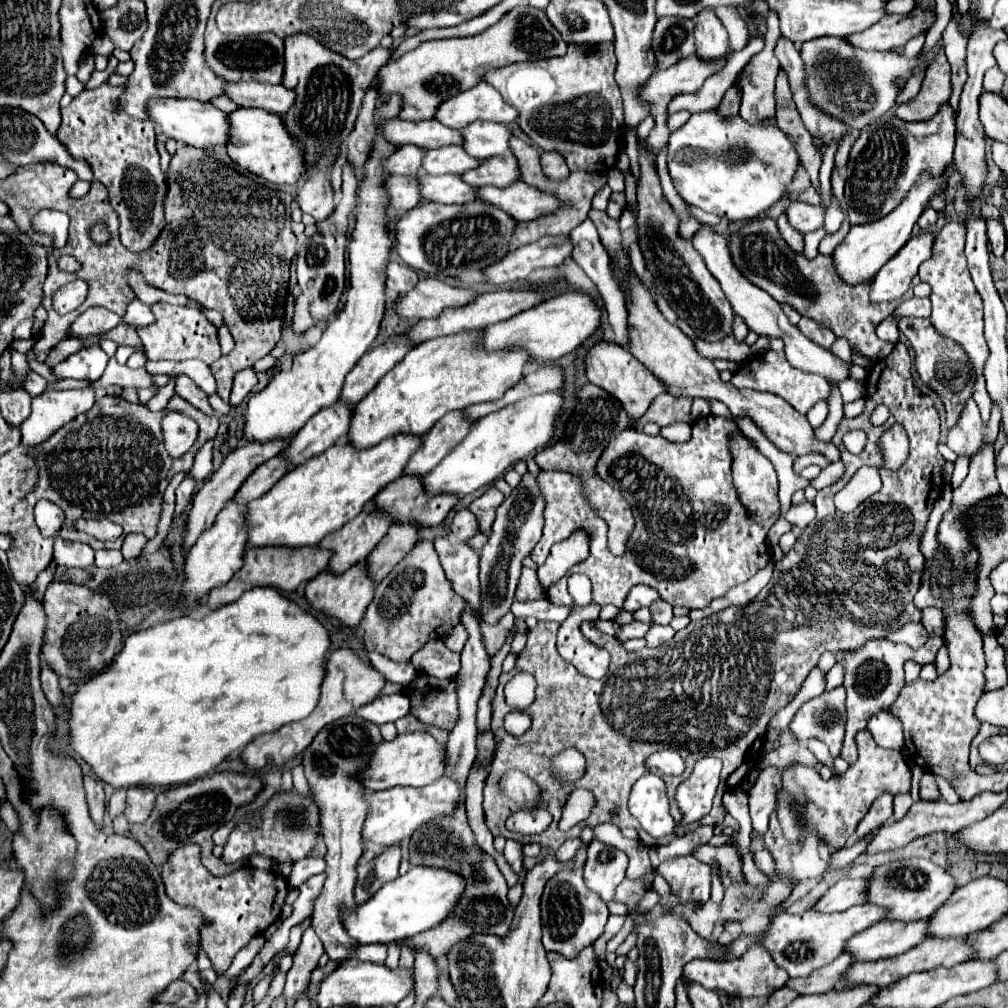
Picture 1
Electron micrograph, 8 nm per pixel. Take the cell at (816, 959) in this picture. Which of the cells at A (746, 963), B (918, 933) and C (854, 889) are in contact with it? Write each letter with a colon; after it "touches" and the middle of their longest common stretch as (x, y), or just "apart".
A: touches (773, 961)
B: touches (858, 932)
C: touches (837, 911)

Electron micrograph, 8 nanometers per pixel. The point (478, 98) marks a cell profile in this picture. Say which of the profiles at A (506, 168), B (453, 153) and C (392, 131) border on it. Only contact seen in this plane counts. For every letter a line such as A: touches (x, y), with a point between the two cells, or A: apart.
A: apart
B: apart
C: touches (444, 124)

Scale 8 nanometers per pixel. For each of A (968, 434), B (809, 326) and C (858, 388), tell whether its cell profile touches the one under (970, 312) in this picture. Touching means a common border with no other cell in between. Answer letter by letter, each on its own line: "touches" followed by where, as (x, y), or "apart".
A: touches (979, 410)
B: apart
C: apart

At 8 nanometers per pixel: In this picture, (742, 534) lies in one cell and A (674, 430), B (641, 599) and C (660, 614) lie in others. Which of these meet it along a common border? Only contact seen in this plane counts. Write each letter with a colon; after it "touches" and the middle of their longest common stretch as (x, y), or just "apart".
A: touches (675, 441)
B: touches (640, 584)
C: touches (666, 601)

